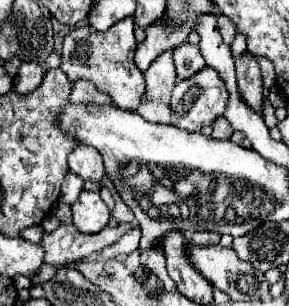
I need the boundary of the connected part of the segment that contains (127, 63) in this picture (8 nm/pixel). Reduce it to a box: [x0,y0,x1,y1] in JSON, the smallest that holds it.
[62,17,144,109]

